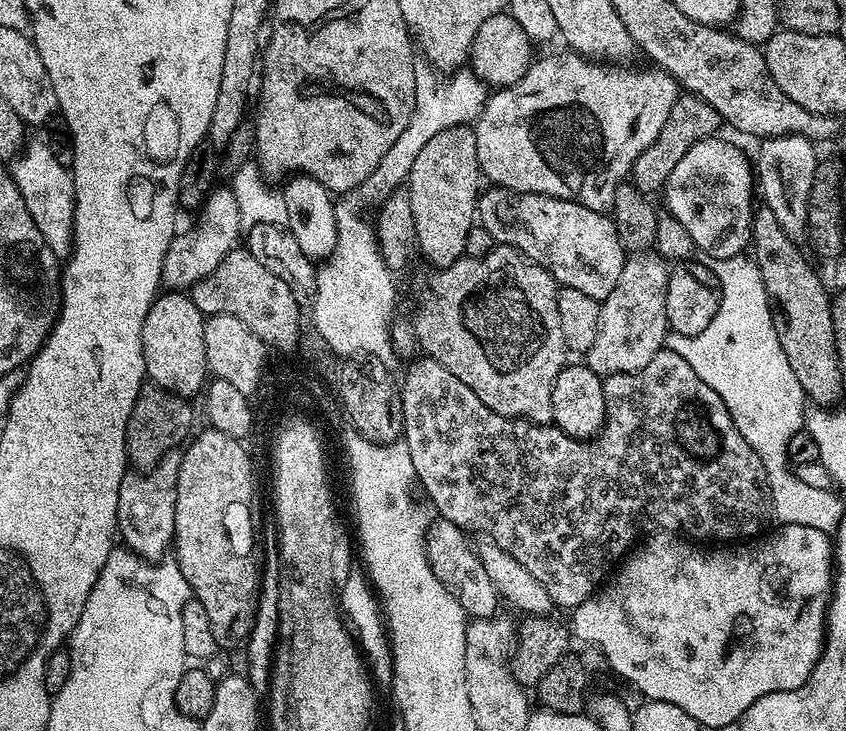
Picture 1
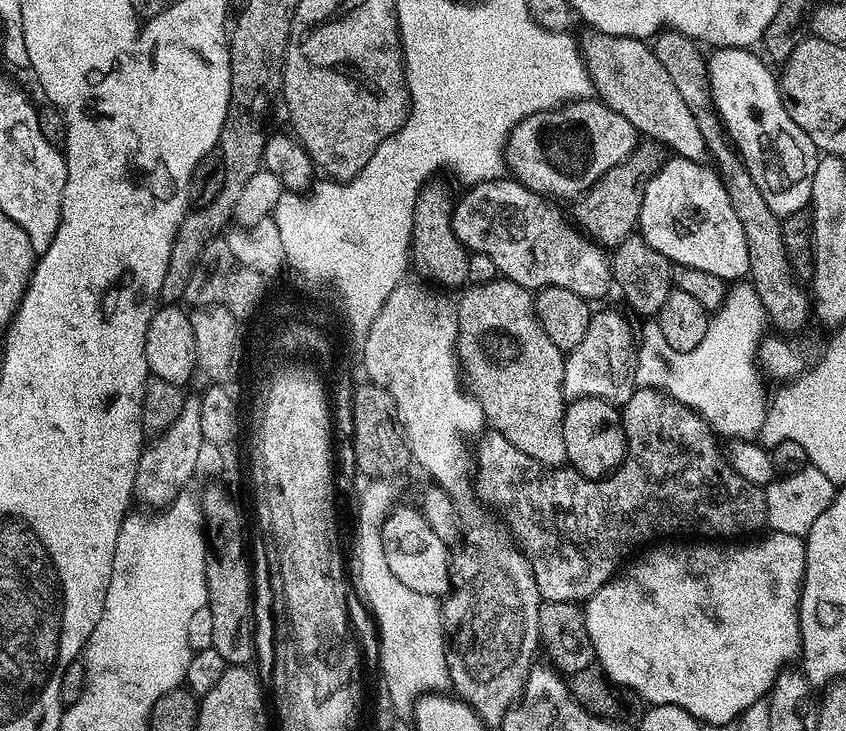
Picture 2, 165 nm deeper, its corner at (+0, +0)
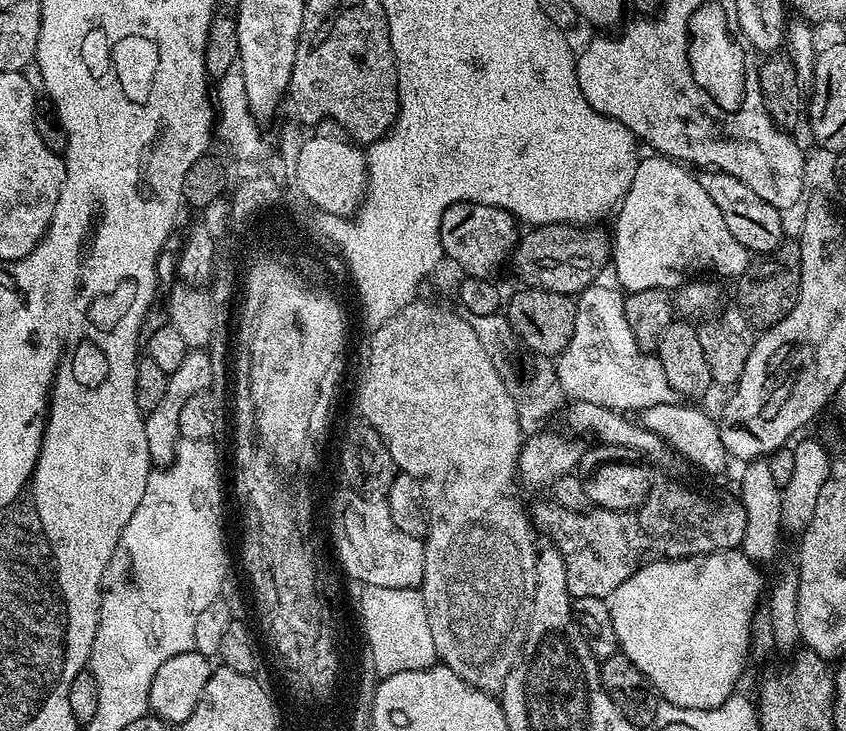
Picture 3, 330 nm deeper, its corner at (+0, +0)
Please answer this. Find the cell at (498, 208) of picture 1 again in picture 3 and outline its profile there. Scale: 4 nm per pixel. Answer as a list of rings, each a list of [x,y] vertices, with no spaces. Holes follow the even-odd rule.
[[[465,202],[455,204],[442,214],[440,223],[440,241],[445,257],[458,262],[465,274],[487,277],[500,263],[507,261],[516,249],[518,239],[518,221],[505,208],[495,208],[489,204]]]

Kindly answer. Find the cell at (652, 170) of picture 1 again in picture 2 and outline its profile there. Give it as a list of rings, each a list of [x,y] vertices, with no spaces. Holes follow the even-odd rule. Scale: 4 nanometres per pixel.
[[[637,143],[632,153],[622,163],[606,170],[606,174],[602,174],[602,178],[598,178],[595,186],[589,188],[575,201],[576,220],[581,224],[579,227],[596,244],[608,250],[615,250],[627,236],[631,236],[637,231],[646,186],[650,182],[650,178],[654,178],[656,171],[664,165],[665,159],[666,149],[663,144]]]

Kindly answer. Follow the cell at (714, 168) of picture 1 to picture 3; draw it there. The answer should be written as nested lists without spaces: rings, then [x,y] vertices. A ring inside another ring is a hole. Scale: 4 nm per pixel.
[[[659,154],[645,155],[634,170],[634,182],[630,182],[630,190],[620,201],[615,213],[616,229],[610,232],[610,264],[616,267],[615,283],[625,293],[651,288],[675,289],[678,284],[676,272],[717,272],[720,276],[739,278],[748,268],[748,249],[738,242],[738,238],[734,238],[734,234],[730,234],[730,226],[726,226],[722,210],[714,206],[714,198],[710,198],[699,179],[687,171],[691,172],[683,163]]]

